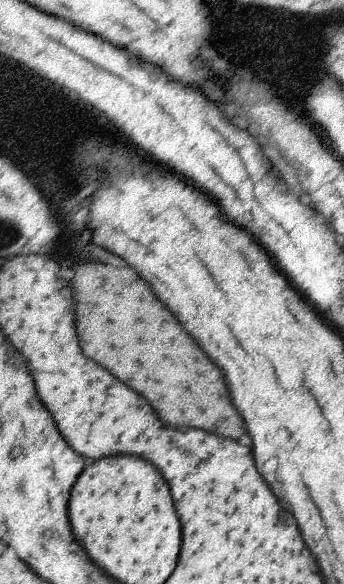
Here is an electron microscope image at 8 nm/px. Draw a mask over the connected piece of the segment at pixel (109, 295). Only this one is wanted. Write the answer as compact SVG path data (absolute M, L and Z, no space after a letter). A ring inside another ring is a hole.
M84 262L76 268L72 290L76 290L76 334L80 338L80 348L84 354L88 354L88 358L106 370L112 368L112 374L116 374L116 378L128 382L128 386L132 386L138 394L144 394L144 398L156 406L156 414L160 414L162 422L176 428L202 428L236 440L246 432L238 410L232 406L222 372L206 358L198 344L192 342L192 338L170 314L170 310L162 306L148 284L132 268L116 268L102 262Z

